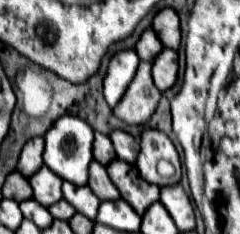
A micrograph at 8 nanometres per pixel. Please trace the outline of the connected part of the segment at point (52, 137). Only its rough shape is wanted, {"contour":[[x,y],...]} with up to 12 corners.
{"contour":[[66,114],[46,132],[44,164],[76,186],[88,182],[92,128]]}

